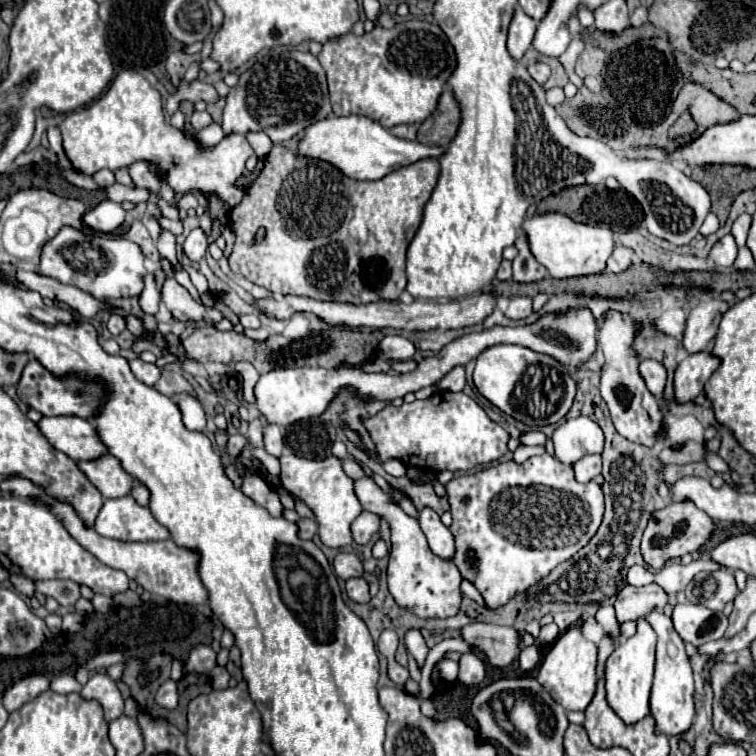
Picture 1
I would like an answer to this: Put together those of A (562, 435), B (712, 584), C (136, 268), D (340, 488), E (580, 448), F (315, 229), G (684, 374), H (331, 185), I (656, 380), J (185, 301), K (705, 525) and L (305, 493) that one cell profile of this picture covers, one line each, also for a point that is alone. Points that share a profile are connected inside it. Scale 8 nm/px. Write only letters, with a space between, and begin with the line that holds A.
A E
B
C
D L
F H
G
I
J
K

